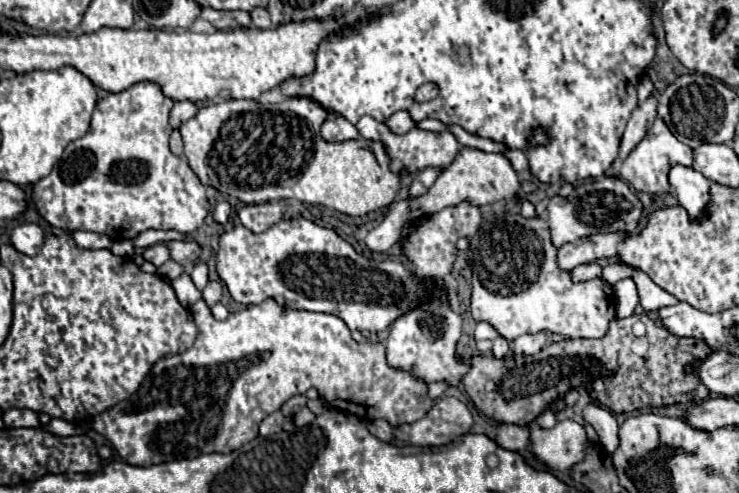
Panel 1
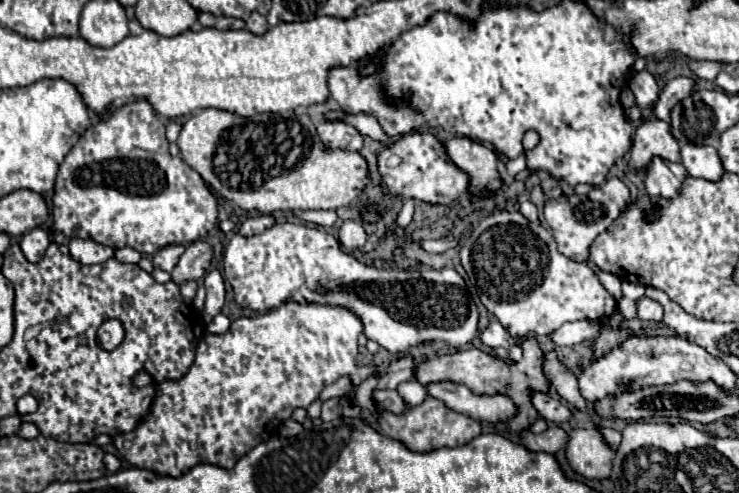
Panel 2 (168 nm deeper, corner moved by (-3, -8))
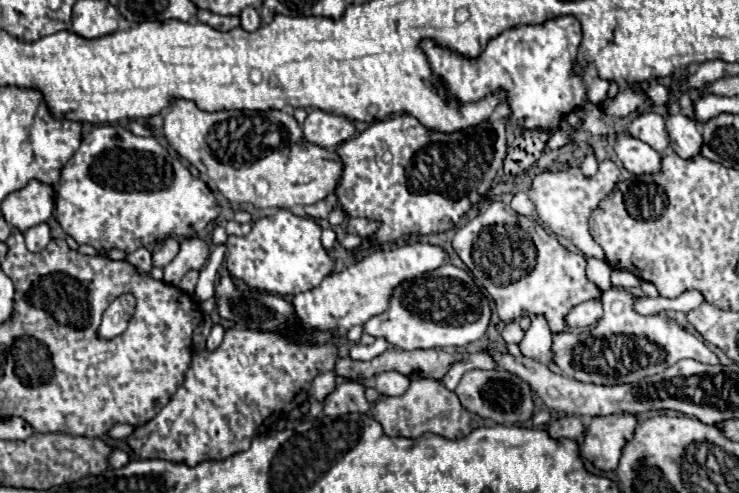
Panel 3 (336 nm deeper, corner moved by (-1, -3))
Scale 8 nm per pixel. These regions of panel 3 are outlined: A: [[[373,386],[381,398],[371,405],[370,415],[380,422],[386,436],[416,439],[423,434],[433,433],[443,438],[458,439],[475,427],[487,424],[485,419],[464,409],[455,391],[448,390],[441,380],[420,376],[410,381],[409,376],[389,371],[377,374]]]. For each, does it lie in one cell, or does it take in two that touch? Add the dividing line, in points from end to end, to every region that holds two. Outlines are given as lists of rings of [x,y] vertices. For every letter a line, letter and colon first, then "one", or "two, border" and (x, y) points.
A: two, border (410, 381), (407, 388), (399, 395), (384, 395), (381, 397)

